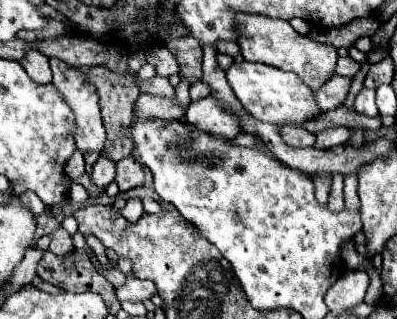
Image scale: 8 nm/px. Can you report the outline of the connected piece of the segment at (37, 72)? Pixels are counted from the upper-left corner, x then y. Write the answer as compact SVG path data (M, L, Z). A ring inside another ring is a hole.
M32 51L30 55L26 55L20 65L26 69L26 73L30 75L30 79L34 83L40 83L40 85L48 85L52 83L52 71L50 71L50 65L48 65L48 57L42 55L40 51Z

